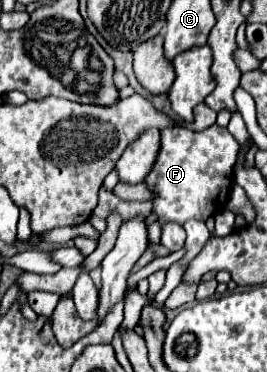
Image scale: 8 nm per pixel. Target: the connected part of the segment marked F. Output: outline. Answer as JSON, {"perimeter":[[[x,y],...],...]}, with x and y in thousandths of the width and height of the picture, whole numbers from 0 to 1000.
{"perimeter":[[[794,336],[764,352],[712,352],[689,341],[644,341],[607,352],[607,401],[599,417],[577,438],[577,454],[554,465],[547,492],[584,513],[577,530],[577,567],[592,573],[592,594],[577,605],[554,610],[562,626],[562,648],[569,653],[599,653],[599,605],[614,594],[652,594],[685,605],[704,589],[749,589],[772,594],[787,578],[816,573],[839,562],[846,540],[854,540],[854,508],[876,487],[876,438],[884,438],[884,417],[891,417],[891,384],[884,374],[854,358],[854,347]]]}

